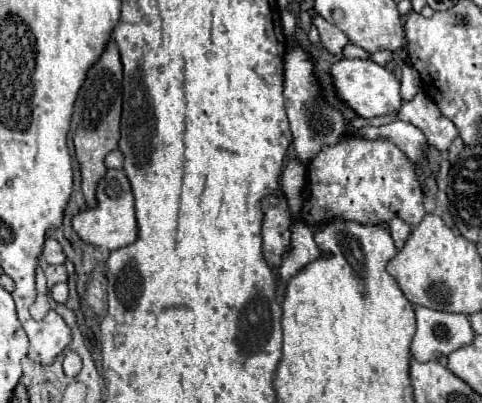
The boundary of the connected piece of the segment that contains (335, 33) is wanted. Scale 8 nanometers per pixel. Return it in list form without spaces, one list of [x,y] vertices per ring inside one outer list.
[[[321,16],[313,18],[313,24],[315,24],[315,26],[317,26],[317,30],[319,30],[319,36],[321,36],[323,46],[325,46],[331,54],[341,56],[341,54],[343,54],[343,50],[345,50],[345,46],[347,46],[347,44],[351,44],[351,42],[349,42],[349,38],[347,38],[347,36],[345,36],[337,26],[329,24],[329,22],[327,22],[327,20],[323,20]]]

